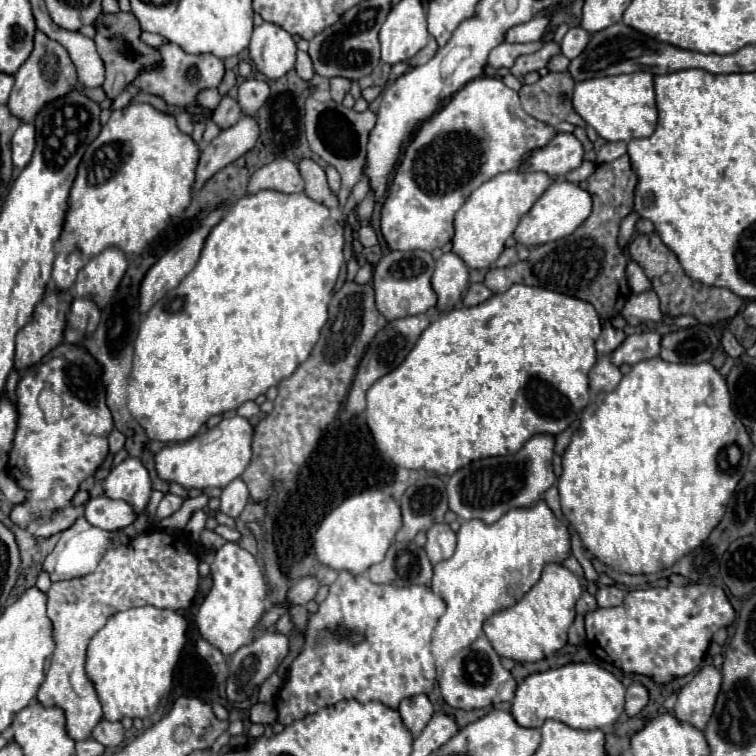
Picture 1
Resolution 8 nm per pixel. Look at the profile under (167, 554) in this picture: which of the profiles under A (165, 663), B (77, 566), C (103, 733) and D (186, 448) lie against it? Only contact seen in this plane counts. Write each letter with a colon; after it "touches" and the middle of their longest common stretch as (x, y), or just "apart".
A: touches (98, 630)
B: touches (90, 572)
C: touches (93, 727)
D: apart

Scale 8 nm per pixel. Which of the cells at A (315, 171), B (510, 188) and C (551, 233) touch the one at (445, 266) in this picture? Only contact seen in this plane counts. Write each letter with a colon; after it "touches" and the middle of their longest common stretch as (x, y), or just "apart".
A: apart
B: touches (461, 259)
C: apart

